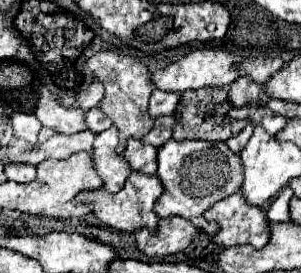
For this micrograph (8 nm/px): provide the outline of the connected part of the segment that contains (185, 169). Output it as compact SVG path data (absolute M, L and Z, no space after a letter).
M168 141L158 147L158 173L164 181L164 193L156 203L156 215L166 219L180 215L194 223L208 235L216 235L220 229L204 219L204 211L216 205L222 197L240 191L240 181L244 181L244 171L240 169L238 153L232 153L222 141Z

